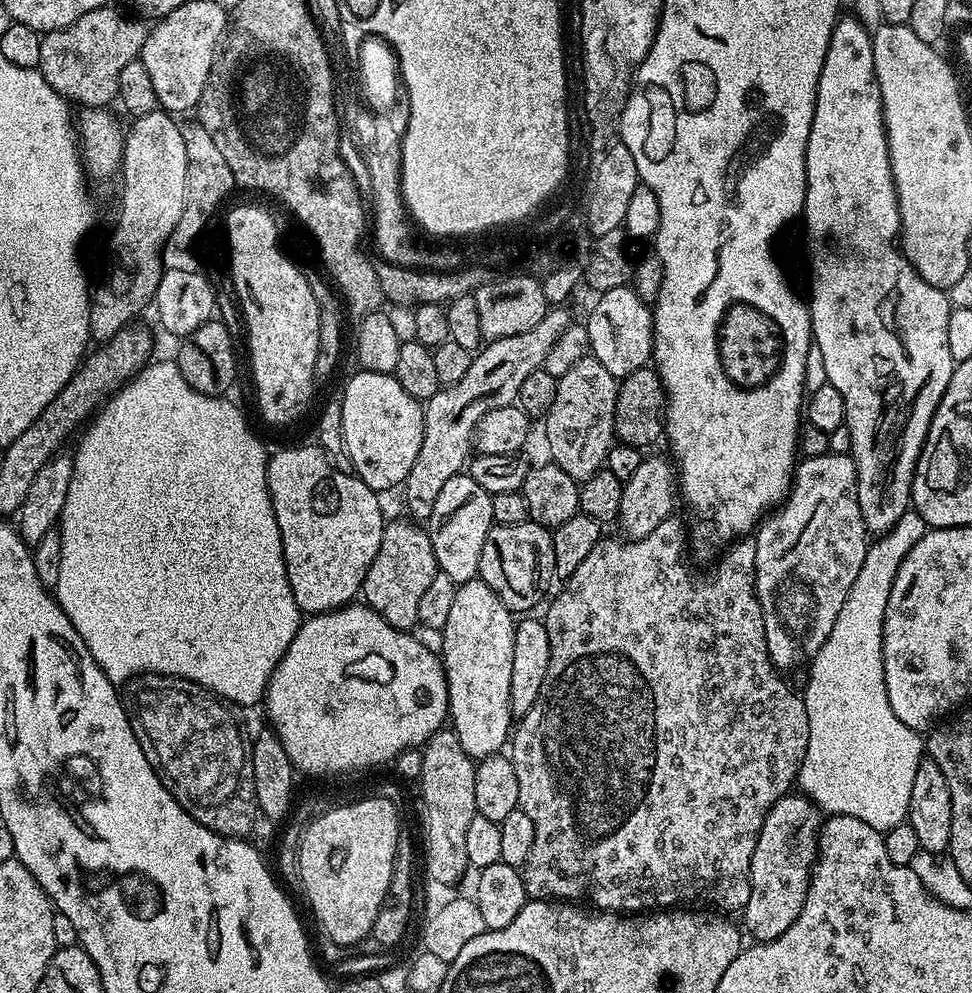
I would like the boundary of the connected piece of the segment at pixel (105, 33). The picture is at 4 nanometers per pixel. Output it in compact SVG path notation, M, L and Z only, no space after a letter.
M105 6L90 10L90 14L82 14L82 18L70 26L43 33L38 70L65 101L84 108L108 108L111 100L119 97L118 78L122 78L122 70L126 70L130 62L138 59L148 37L145 21L128 16Z

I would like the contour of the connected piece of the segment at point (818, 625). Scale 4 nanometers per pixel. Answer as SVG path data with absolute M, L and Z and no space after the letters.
M851 455L804 458L797 463L792 487L775 510L767 513L754 532L756 542L756 597L762 606L766 646L777 669L792 668L800 659L811 658L830 638L834 618L858 578L858 570L868 553L870 533L862 522L858 506L856 463Z

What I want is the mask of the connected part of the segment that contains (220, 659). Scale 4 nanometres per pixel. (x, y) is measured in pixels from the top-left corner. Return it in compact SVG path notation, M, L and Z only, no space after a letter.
M171 359L164 360L161 364L157 362L149 363L141 372L137 372L134 379L125 384L123 389L107 401L108 408L108 428L92 428L84 436L84 460L77 459L74 463L74 474L70 478L70 486L66 494L66 504L62 506L62 514L58 521L58 531L60 533L60 549L62 550L62 562L58 566L58 582L54 589L54 595L59 600L62 610L70 618L74 630L86 642L94 662L110 678L113 684L120 686L132 679L134 676L145 674L155 674L157 676L177 676L183 680L194 682L206 690L210 690L214 695L229 705L236 704L256 704L259 705L264 698L264 689L268 686L268 679L274 674L280 659L286 654L290 642L294 642L294 636L298 634L302 623L302 613L298 602L294 602L294 594L290 590L290 582L286 574L286 562L284 561L284 551L282 550L282 538L278 530L278 518L274 518L274 506L268 493L268 458L269 449L264 449L264 444L252 433L252 428L248 425L248 420L231 404L228 398L220 396L207 396L199 393L186 378L179 372L178 366Z

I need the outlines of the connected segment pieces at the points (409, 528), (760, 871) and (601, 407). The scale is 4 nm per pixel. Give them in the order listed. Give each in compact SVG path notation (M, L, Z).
M408 518L403 519L389 519L385 523L378 554L374 556L374 562L366 572L362 600L382 618L386 618L390 626L412 630L417 627L420 619L418 606L421 605L430 582L434 582L438 569L434 546L427 531L419 523Z
M789 794L782 797L773 808L768 811L766 822L758 834L758 842L754 846L754 858L750 862L750 902L742 910L744 916L743 927L753 936L753 941L763 942L781 936L798 918L802 906L806 902L806 890L812 877L812 868L816 864L816 853L822 827L822 813L807 796L803 794Z
M591 354L582 358L575 366L570 366L566 374L559 376L556 382L556 393L554 394L554 406L550 406L548 415L543 417L544 436L548 439L548 452L551 463L558 465L570 478L577 482L583 482L594 473L605 467L608 459L608 451L612 449L616 440L616 390L618 387L617 377L602 366Z

